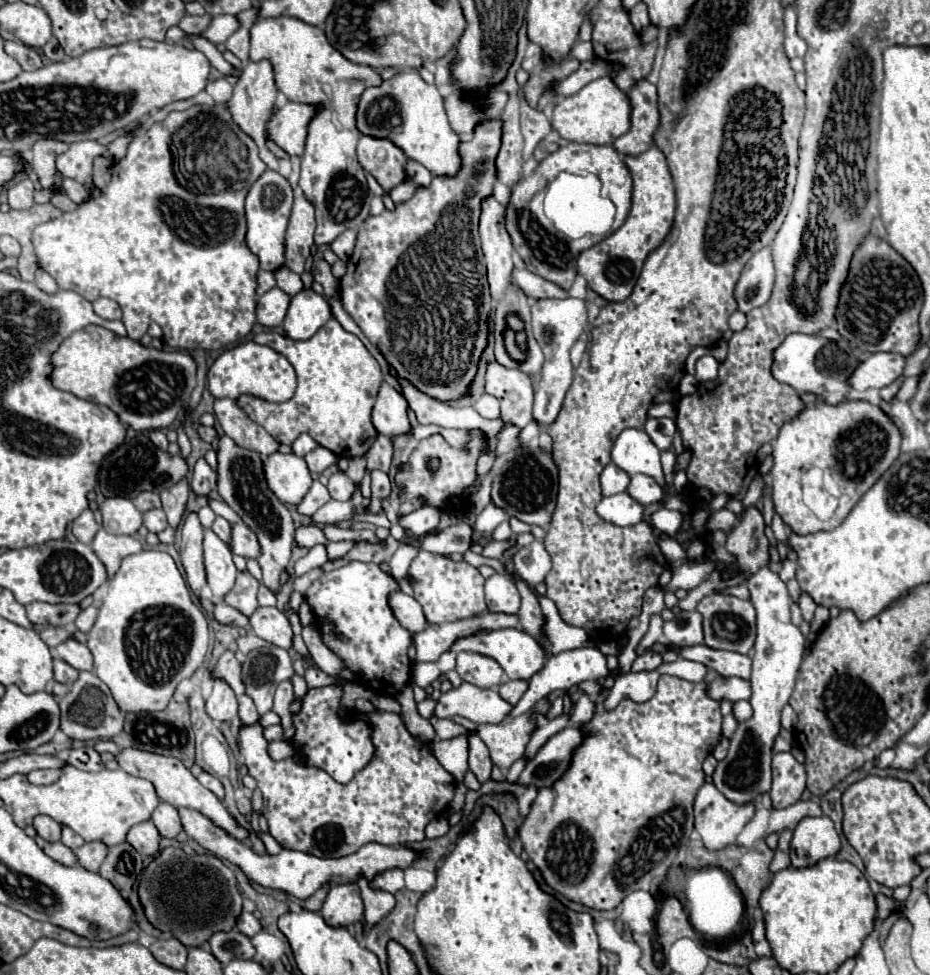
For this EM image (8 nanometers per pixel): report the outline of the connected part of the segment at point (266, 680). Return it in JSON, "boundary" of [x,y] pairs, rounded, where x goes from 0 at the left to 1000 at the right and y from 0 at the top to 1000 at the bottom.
{"boundary":[[[284,663],[265,673],[260,695],[265,699],[265,712],[273,718],[277,732],[292,728],[292,702],[312,697],[316,691],[310,667],[299,663]]]}

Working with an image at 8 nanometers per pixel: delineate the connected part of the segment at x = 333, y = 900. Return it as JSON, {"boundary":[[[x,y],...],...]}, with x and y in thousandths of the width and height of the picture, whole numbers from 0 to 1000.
{"boundary":[[[357,907],[346,927],[346,942],[351,942],[355,950],[374,950],[378,946],[387,946],[389,939],[391,927],[387,921],[385,907]]]}

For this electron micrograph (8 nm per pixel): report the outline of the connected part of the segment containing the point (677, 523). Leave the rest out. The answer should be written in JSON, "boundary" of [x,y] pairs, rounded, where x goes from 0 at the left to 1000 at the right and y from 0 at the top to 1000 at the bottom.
{"boundary":[[[712,521],[712,523],[708,523],[708,525],[701,527],[701,533],[703,533],[703,537],[705,537],[716,550],[725,552],[725,548],[733,542],[735,527],[729,525],[729,523],[716,523],[716,521]]]}

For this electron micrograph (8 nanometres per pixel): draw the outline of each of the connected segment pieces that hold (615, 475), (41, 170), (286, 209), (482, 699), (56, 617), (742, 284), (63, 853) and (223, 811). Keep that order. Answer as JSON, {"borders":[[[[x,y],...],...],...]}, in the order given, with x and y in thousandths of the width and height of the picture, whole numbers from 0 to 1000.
{"borders":[[[[656,474],[645,486],[645,496],[647,496],[647,507],[658,509],[673,503],[673,498],[677,496],[677,488],[671,482],[665,482],[665,478]]],[[[47,142],[41,144],[34,152],[34,170],[37,176],[41,178],[41,185],[45,189],[45,193],[54,193],[58,183],[60,183],[60,160],[71,156],[73,148],[71,146],[62,146],[56,142]]],[[[286,174],[267,197],[267,254],[277,263],[280,275],[297,279],[305,271],[305,240],[314,215],[312,187],[295,174]]],[[[499,699],[492,708],[484,708],[471,716],[467,726],[469,736],[486,736],[497,732],[499,736],[512,743],[535,743],[551,728],[551,722],[540,718],[531,708],[514,708],[514,704],[505,704]]],[[[34,617],[28,622],[28,632],[37,640],[45,642],[77,642],[86,630],[84,619],[47,619]]],[[[819,254],[806,265],[806,269],[802,269],[796,287],[791,289],[789,308],[794,312],[794,318],[802,322],[809,316],[824,312],[830,304],[832,285],[834,281],[832,281],[828,254]]],[[[52,864],[52,866],[47,868],[47,874],[49,874],[54,880],[58,880],[60,884],[69,886],[69,888],[82,888],[82,886],[84,886],[82,876],[80,876],[73,868],[69,868],[67,864]]],[[[135,767],[131,769],[127,775],[125,775],[129,788],[146,798],[155,798],[159,802],[166,804],[168,808],[168,814],[172,821],[176,823],[183,823],[185,827],[189,829],[206,829],[206,831],[213,831],[215,835],[219,835],[222,839],[226,839],[234,849],[243,851],[245,857],[262,864],[267,862],[269,853],[258,847],[252,837],[245,833],[245,829],[234,821],[232,814],[228,814],[224,808],[219,808],[209,796],[206,792],[191,779],[191,777],[185,777],[185,775],[172,775],[172,773],[163,773],[163,771],[155,771],[155,769],[148,769],[148,767]]]]}

